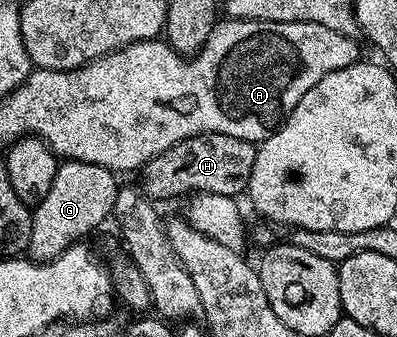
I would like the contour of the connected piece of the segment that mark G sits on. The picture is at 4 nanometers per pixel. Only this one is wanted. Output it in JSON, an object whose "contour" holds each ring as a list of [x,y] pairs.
{"contour":[[[64,160],[57,175],[53,175],[53,187],[49,195],[34,206],[31,214],[31,234],[27,253],[33,261],[52,261],[57,259],[70,245],[82,242],[115,211],[117,191],[120,182],[115,182],[116,174],[97,163]]]}

